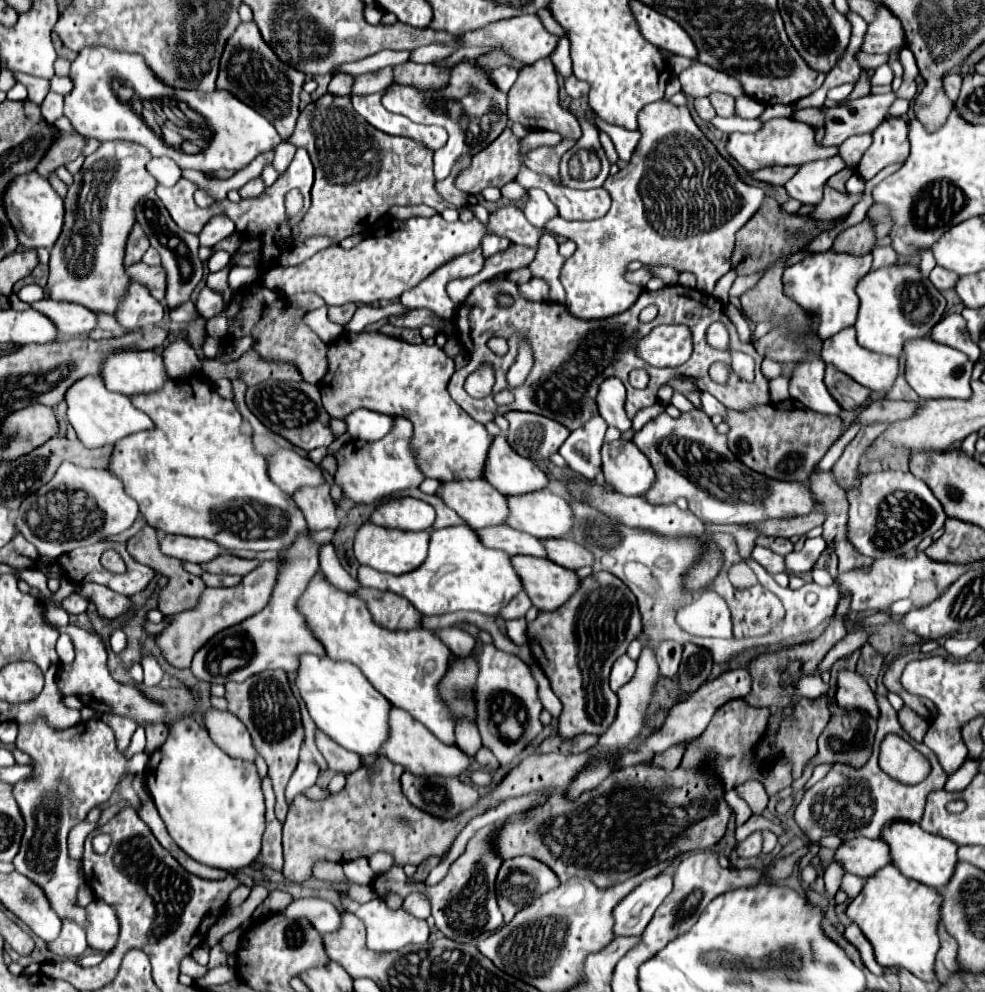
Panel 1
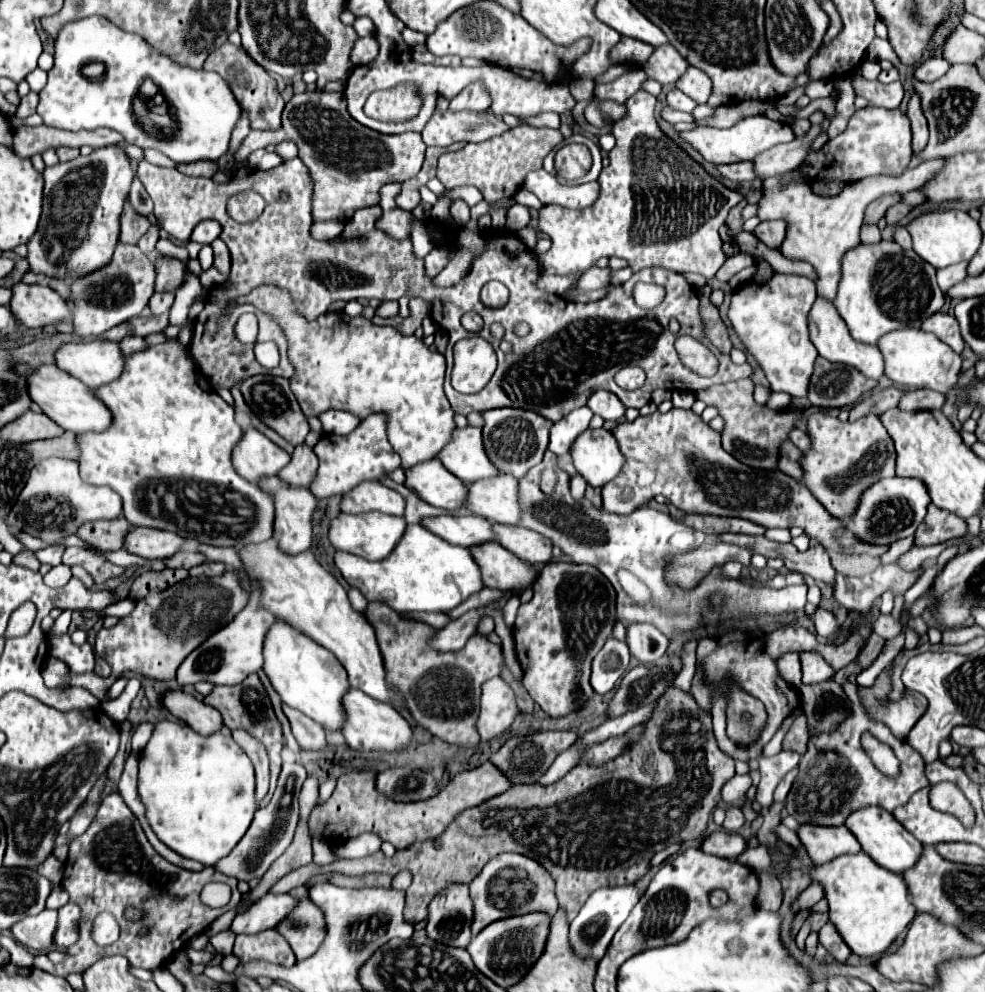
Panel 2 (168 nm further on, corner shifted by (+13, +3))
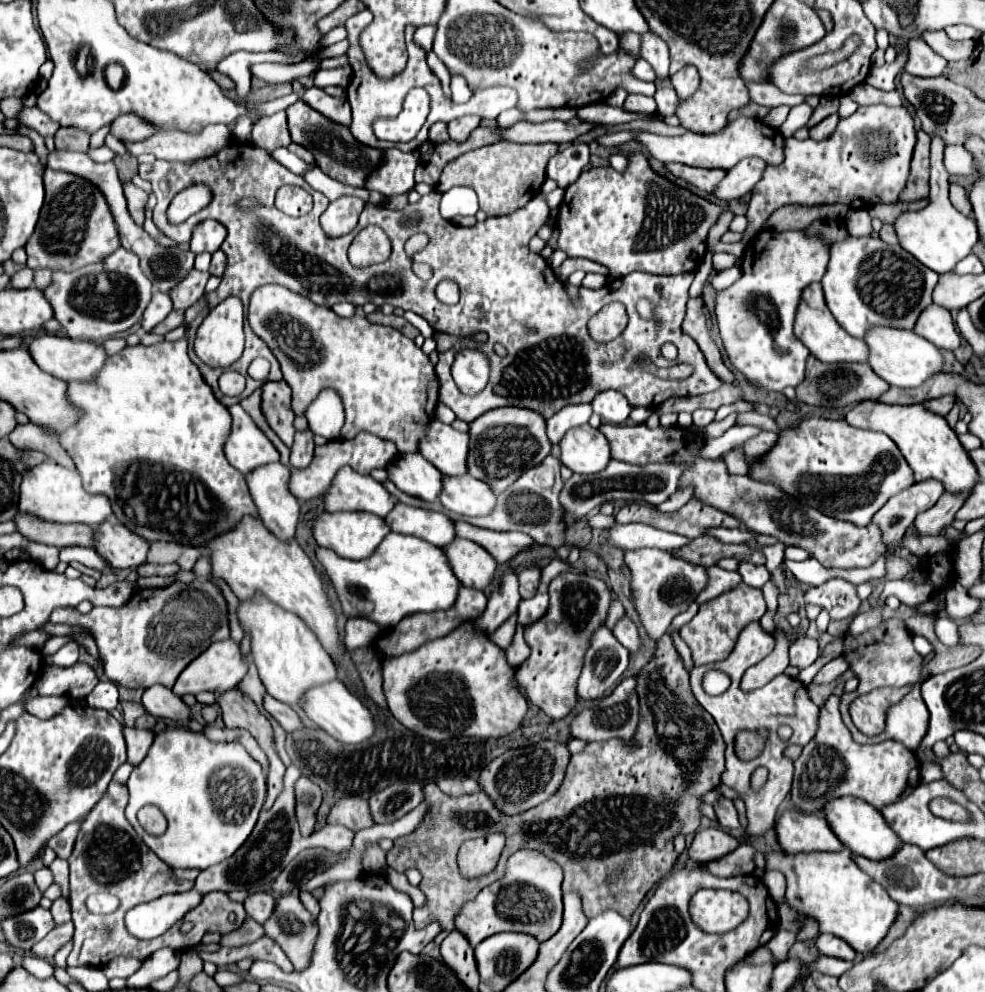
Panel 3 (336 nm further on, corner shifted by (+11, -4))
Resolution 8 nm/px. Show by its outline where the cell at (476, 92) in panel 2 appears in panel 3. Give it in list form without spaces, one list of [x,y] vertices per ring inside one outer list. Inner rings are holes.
[[[462,116],[462,118],[456,118],[448,124],[448,134],[450,134],[450,140],[456,140],[456,142],[464,142],[468,138],[468,134],[472,130],[476,130],[480,126],[480,118],[478,116]]]

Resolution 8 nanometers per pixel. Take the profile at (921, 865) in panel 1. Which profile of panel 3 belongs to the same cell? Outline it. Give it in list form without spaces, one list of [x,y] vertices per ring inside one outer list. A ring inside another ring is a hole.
[[[838,798],[836,802],[832,802],[832,806],[828,806],[826,820],[832,826],[832,830],[836,832],[836,836],[840,838],[840,842],[844,842],[846,848],[850,848],[856,856],[864,856],[868,860],[878,862],[878,860],[892,858],[904,846],[904,842],[896,836],[896,832],[886,824],[884,816],[876,808],[868,806],[864,800]]]

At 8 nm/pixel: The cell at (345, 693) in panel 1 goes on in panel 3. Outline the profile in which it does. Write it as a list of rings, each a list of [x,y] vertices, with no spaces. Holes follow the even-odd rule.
[[[240,602],[238,616],[242,628],[252,634],[252,660],[258,666],[260,680],[276,700],[300,708],[302,694],[338,678],[336,664],[296,614],[284,612],[280,606],[272,606],[270,602]]]

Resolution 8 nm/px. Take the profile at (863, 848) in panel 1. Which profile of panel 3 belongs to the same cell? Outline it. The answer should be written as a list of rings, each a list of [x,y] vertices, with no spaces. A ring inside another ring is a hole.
[[[786,810],[776,824],[776,832],[780,846],[788,854],[844,850],[844,844],[832,832],[828,820],[816,814],[796,814],[796,810]]]

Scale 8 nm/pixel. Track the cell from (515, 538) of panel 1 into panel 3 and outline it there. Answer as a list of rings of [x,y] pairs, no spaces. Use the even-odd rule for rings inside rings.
[[[396,504],[392,514],[388,514],[386,522],[392,524],[396,532],[416,536],[438,548],[444,548],[458,538],[456,524],[446,514],[430,512],[430,510],[422,510],[406,504]]]

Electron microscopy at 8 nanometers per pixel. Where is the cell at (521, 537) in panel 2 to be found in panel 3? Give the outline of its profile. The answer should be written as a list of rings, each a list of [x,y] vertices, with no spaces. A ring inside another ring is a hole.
[[[462,520],[456,522],[456,530],[460,530],[460,538],[472,540],[480,544],[482,548],[486,548],[496,558],[498,564],[510,564],[520,552],[530,550],[534,544],[534,540],[526,534],[486,530],[486,528],[478,528]]]

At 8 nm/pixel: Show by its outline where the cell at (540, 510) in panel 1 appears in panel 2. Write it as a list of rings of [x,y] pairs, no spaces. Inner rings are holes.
[[[496,475],[494,479],[480,479],[480,483],[472,483],[468,487],[470,487],[470,503],[466,503],[468,511],[492,523],[506,523],[506,525],[518,523],[518,517],[520,517],[518,481],[512,475]]]

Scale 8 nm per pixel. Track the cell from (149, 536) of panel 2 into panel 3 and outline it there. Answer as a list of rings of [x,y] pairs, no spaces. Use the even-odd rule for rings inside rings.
[[[100,524],[100,534],[96,534],[96,552],[112,568],[138,568],[146,562],[150,542],[132,534],[126,526]]]

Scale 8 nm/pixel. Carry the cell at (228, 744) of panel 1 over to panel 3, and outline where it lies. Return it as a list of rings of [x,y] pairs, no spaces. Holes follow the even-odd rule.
[[[152,686],[144,692],[142,704],[148,714],[170,720],[192,720],[192,710],[166,686]]]

